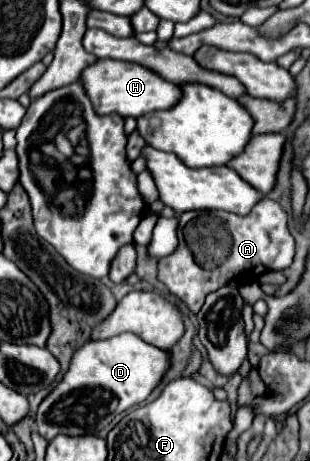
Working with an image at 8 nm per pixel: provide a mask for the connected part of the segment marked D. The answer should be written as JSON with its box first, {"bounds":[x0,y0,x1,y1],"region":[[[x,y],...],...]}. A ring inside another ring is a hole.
{"bounds":[36,334,170,440],"region":[[[136,334],[90,340],[74,352],[64,380],[46,400],[42,400],[36,414],[36,428],[46,440],[52,440],[58,434],[98,434],[114,416],[144,402],[170,370],[170,364],[170,352],[140,340]]]}

